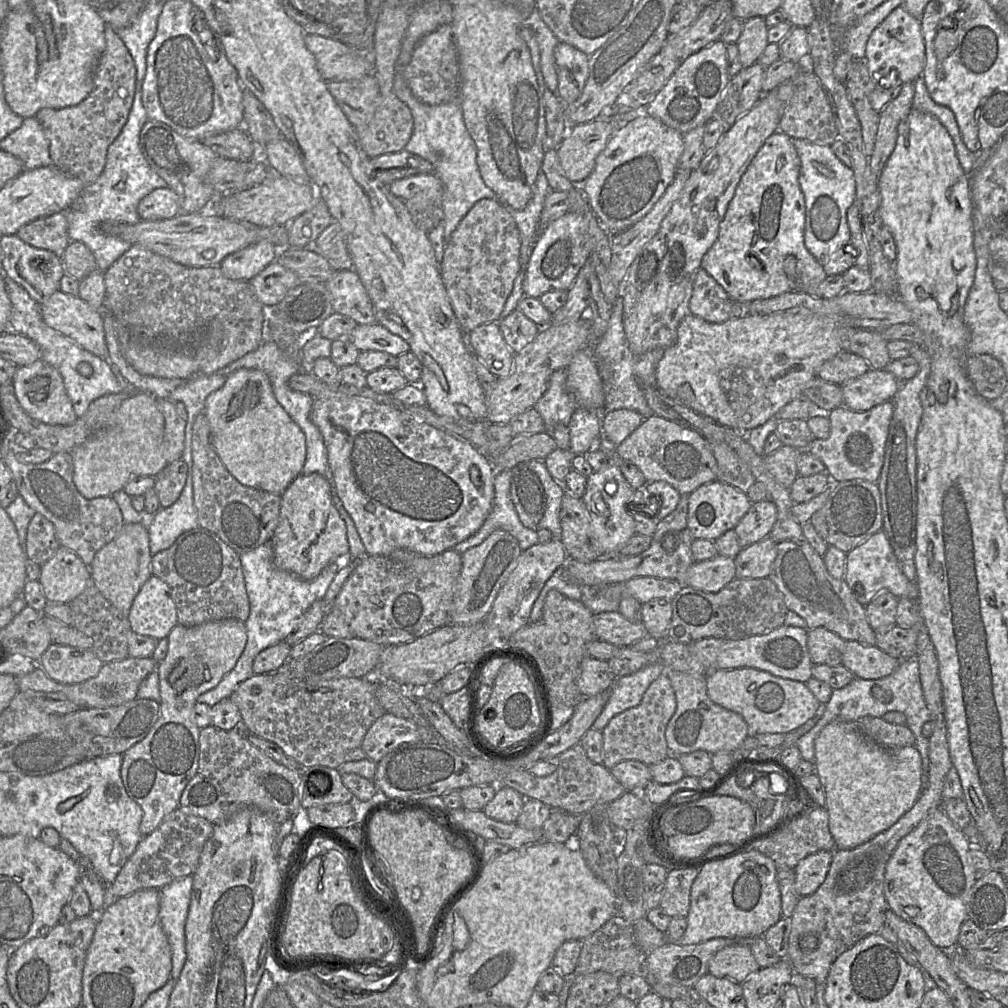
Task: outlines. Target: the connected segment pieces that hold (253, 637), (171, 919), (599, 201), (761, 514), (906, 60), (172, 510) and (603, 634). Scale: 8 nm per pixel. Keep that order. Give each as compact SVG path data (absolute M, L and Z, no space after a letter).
M268 541L259 547L240 554L245 588L249 599L249 616L244 622L247 630L245 648L233 669L227 673L219 684L199 695L197 702L210 707L220 702L254 675L253 661L262 650L284 641L285 637L300 623L309 607L317 600L322 600L329 585L339 571L337 562L326 566L321 573L311 580L277 568L273 563L273 547Z
M186 875L160 888L159 918L171 949L170 976L178 980L186 961L185 923L193 879Z
M652 116L636 117L624 126L616 127L605 149L596 158L592 173L580 185L591 210L610 235L629 228L653 208L673 182L683 150L683 134Z
M767 498L751 504L734 528L742 547L769 537L777 519L777 507Z
M902 6L895 8L872 32L866 45L865 58L870 77L877 86L891 71L897 71L898 80L904 84L922 76L925 66L925 45L921 21L909 14Z
M187 471L186 484L179 498L169 507L160 508L147 518L149 548L152 556L169 548L184 532L199 527L198 513L194 505L193 479Z
M618 611L593 615L597 639L617 647L630 646L632 642L649 636L642 621L631 622Z

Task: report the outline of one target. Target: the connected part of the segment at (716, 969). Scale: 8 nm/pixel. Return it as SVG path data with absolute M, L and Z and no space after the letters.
M735 944L724 947L710 959L707 973L743 983L759 969L749 945Z

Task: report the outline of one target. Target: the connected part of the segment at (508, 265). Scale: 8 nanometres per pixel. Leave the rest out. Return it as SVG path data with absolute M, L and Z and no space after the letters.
M482 199L460 221L445 245L440 273L462 330L500 321L520 269L521 240L515 220L497 199Z

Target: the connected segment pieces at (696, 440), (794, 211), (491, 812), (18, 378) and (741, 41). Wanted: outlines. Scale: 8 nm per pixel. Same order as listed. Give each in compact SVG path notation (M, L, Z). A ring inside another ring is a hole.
M658 415L644 417L639 427L615 447L615 454L636 465L645 476L646 482L665 481L680 495L689 495L699 486L717 479L717 462L710 442L699 431Z
M780 130L769 136L742 175L720 223L717 240L702 258L701 268L740 303L767 299L789 291L806 292L827 276L804 244L806 214L804 195L798 181L800 165L793 138Z
M498 786L495 796L483 808L485 815L491 819L515 823L522 812L526 798L513 788Z
M42 359L30 365L19 366L13 377L13 387L19 404L33 419L50 425L71 425L78 418L61 374Z
M752 17L744 21L742 33L736 42L743 68L755 64L764 52L769 44L767 32L765 18Z

